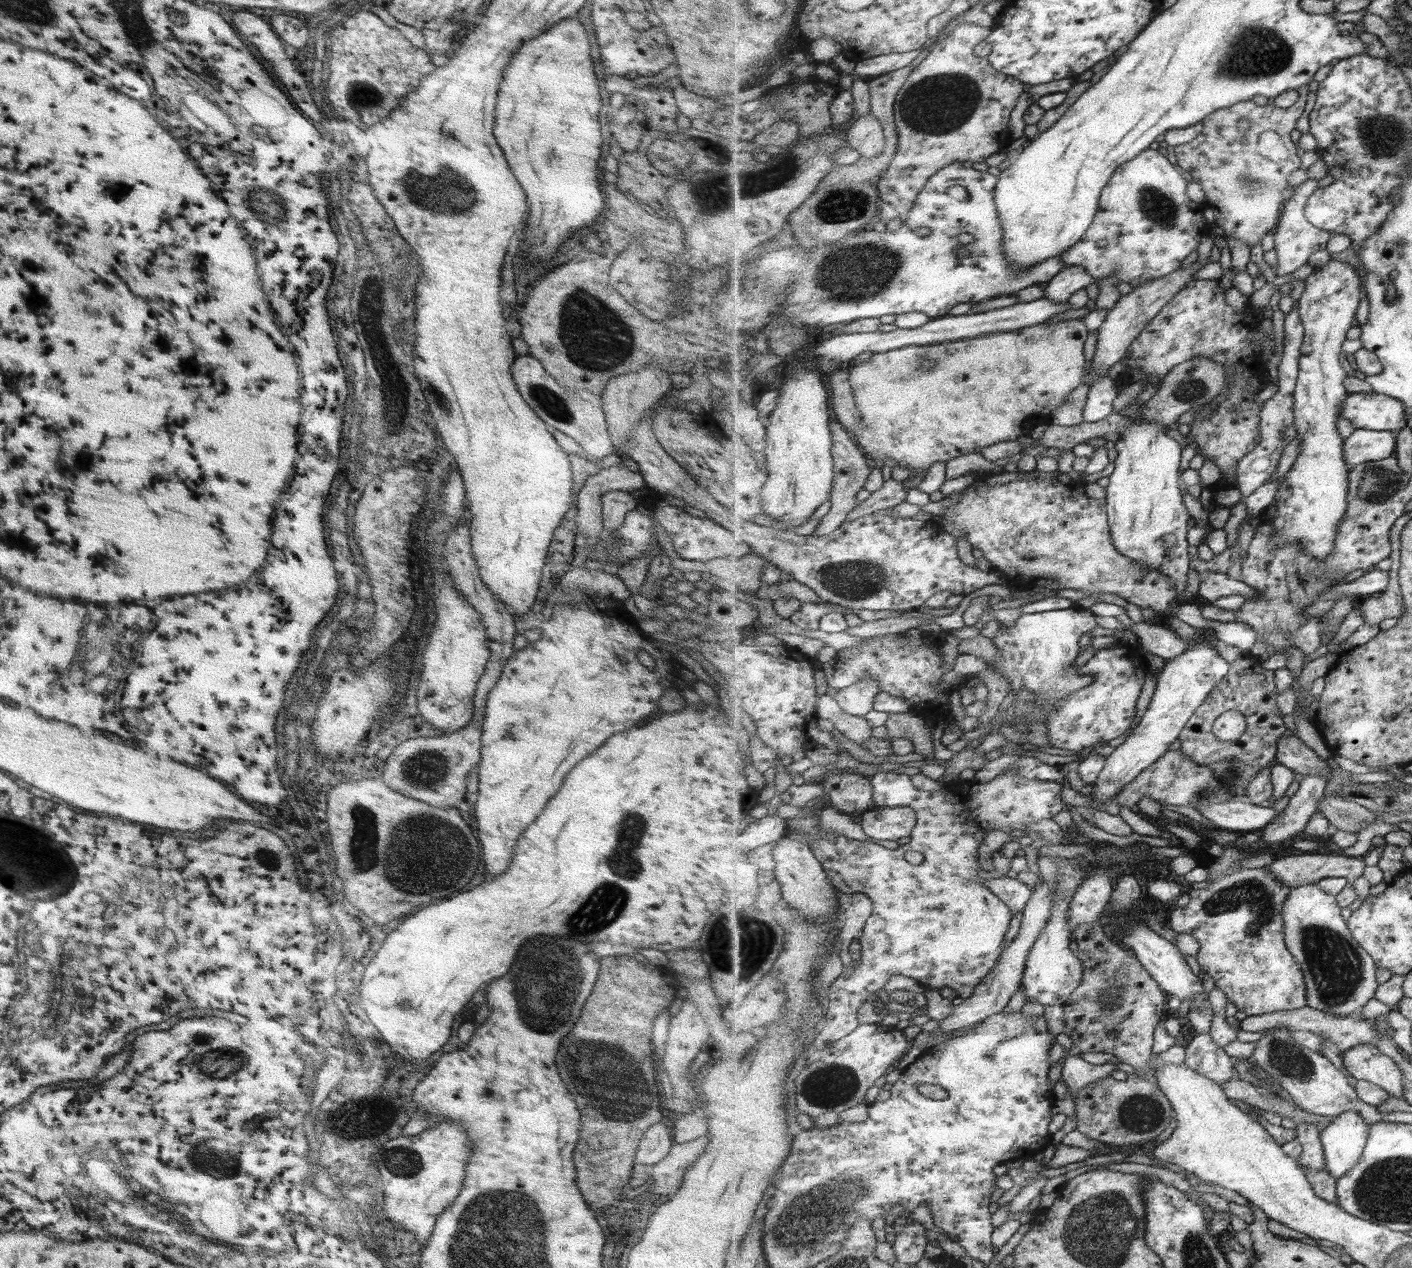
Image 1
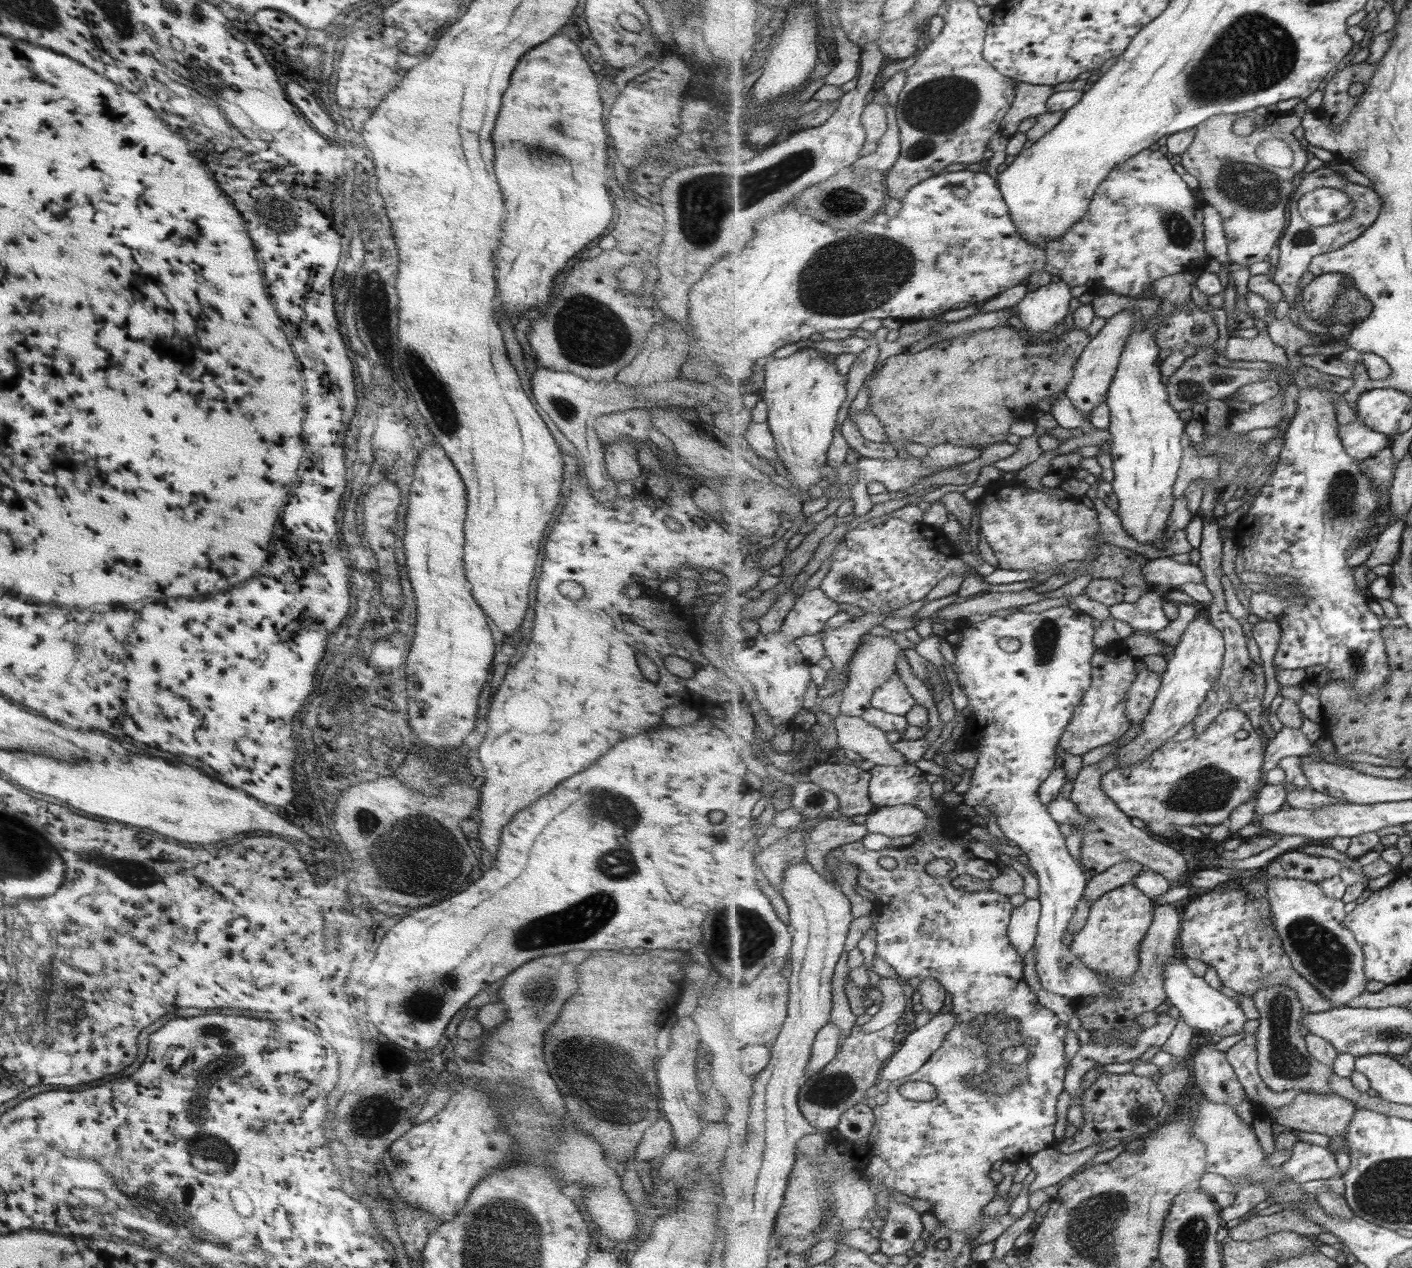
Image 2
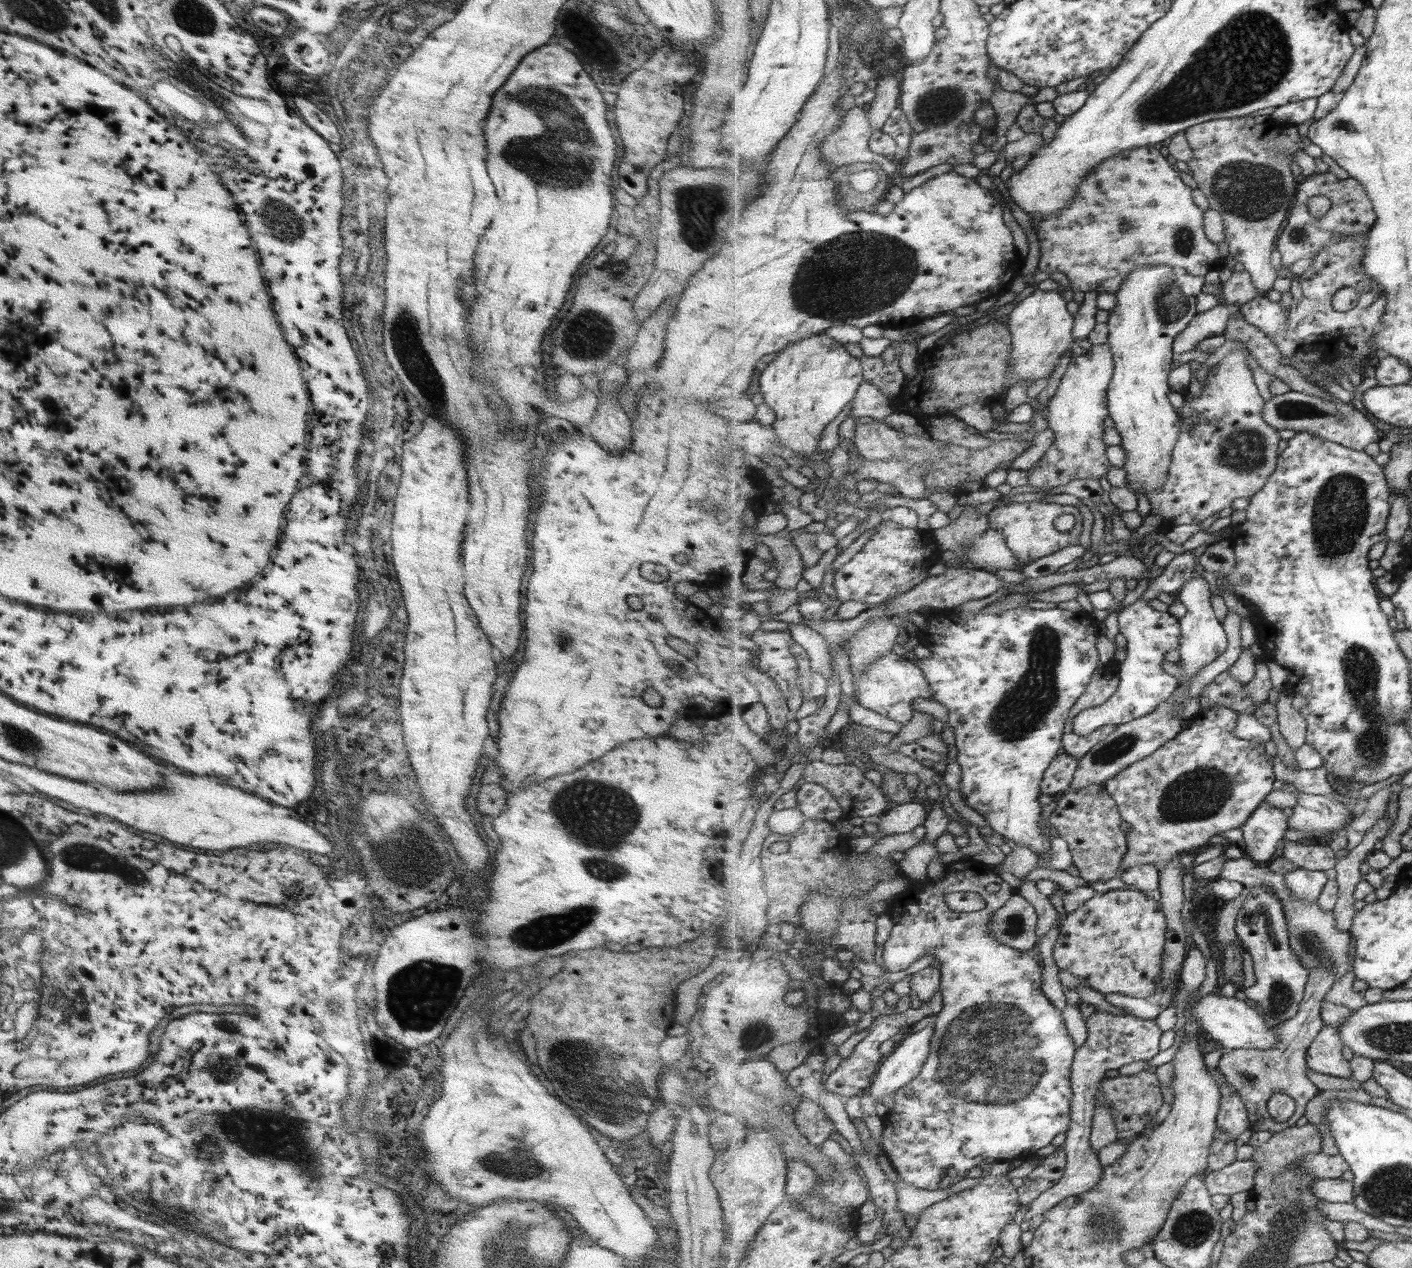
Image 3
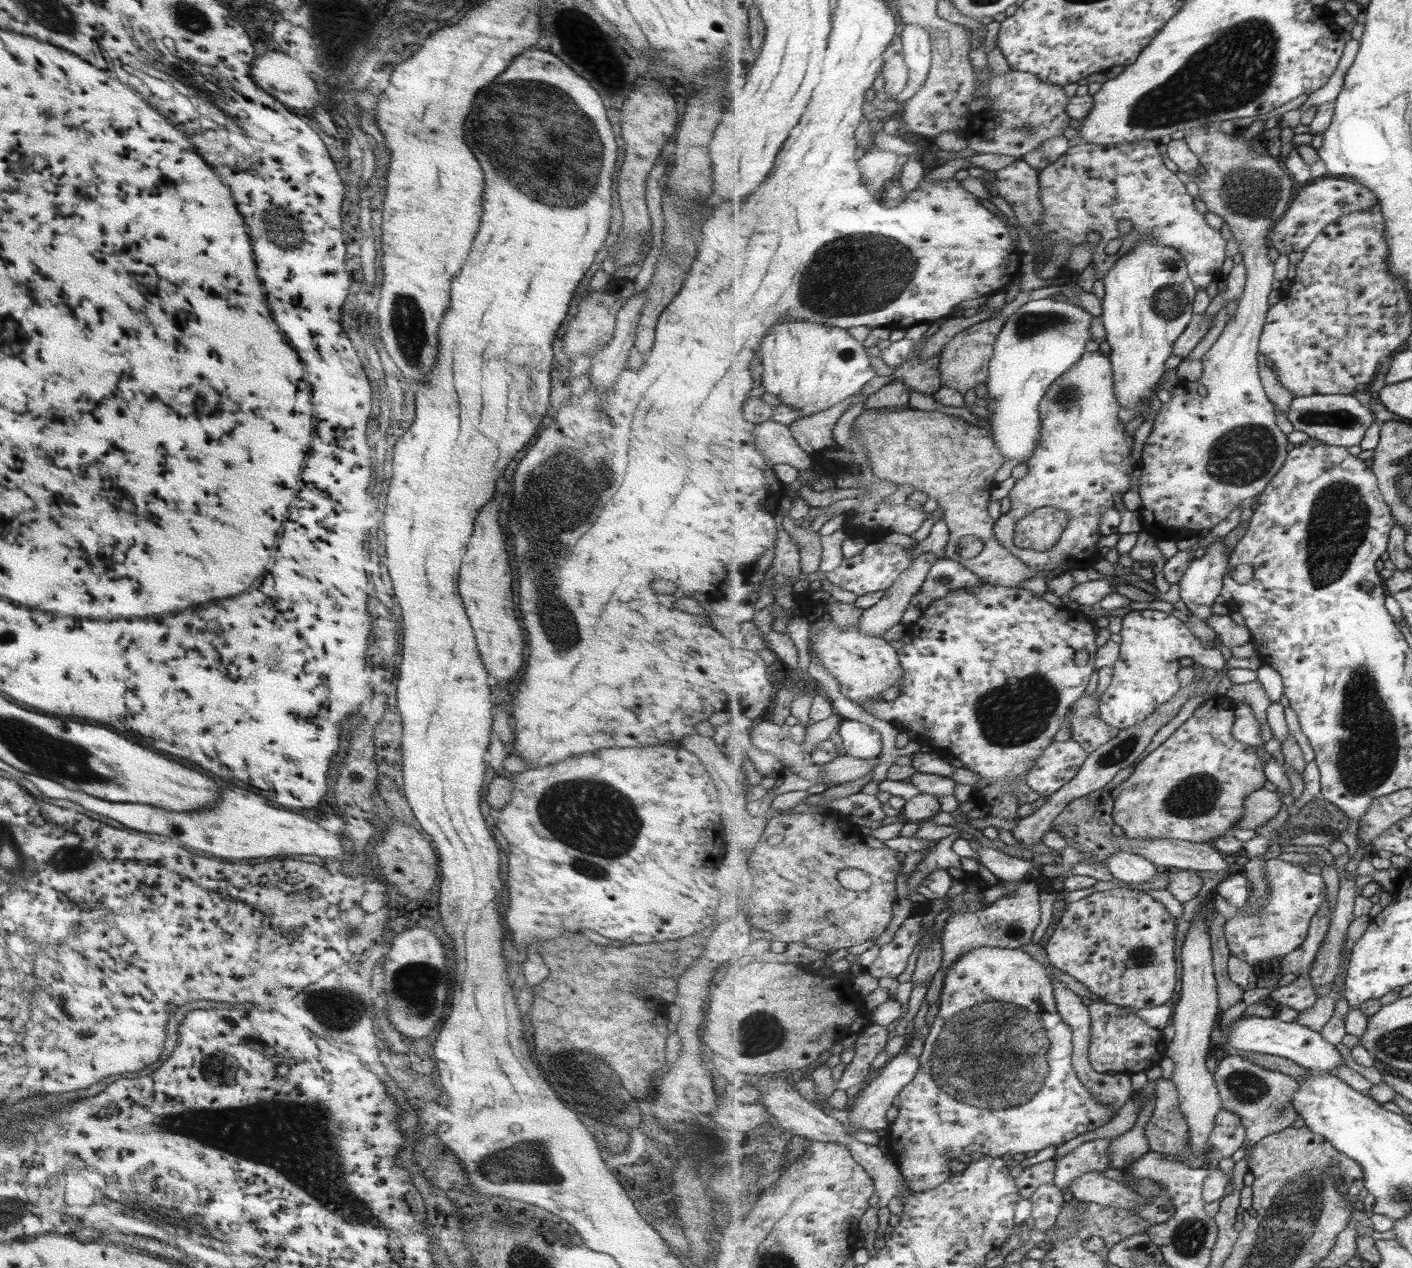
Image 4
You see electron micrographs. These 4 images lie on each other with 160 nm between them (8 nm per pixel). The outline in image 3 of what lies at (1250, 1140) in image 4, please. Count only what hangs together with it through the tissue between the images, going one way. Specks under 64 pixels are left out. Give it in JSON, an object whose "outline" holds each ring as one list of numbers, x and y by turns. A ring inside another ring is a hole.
{"outline":[[1320,964,1317,968,1312,968,1310,979,1308,980,1305,996,1300,1004,1300,1011,1287,1023,1275,1025,1275,1031,1279,1033,1279,1046,1273,1050,1228,1050,1220,1058,1218,1066,1227,1084,1237,1090,1237,1094,1243,1098,1250,1114,1250,1130,1281,1132,1292,1127,1299,1118,1303,1118,1309,1102,1320,1094,1317,1086,1307,1076,1308,1068,1307,1052,1319,1033,1323,1031,1325,1022,1322,1020,1322,1004,1326,994,1336,983,1336,966,1326,966],[1275,1094,1287,1094,1296,1101,1296,1111,1288,1121,1279,1122,1269,1112,1268,1103]]}

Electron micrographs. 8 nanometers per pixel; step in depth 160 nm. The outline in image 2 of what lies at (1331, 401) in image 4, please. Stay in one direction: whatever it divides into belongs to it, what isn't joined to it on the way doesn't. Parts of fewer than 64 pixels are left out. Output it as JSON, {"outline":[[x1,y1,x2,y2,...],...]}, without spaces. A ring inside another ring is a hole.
{"outline":[[1288,381,1282,395,1278,394,1267,402,1253,405,1252,411,1233,413,1227,427,1233,432,1251,432,1257,428,1273,428,1283,418,1288,418,1288,422,1291,422,1298,407,1299,395,1299,386],[1360,420,1340,424,1338,429,1343,444,1346,445,1346,451,1355,460,1362,461,1371,458,1392,445,1392,436,1375,432]]}

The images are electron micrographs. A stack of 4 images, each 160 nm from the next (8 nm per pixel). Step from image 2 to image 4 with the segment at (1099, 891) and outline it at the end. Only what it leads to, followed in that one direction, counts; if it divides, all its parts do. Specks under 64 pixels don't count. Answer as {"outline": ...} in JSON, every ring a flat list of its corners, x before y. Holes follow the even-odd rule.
{"outline":[[1213,695,1177,732,1134,766,1134,771,1115,788,1114,821,1126,838,1176,838,1207,843,1223,837,1246,814,1246,798,1265,786,1263,760,1255,747,1237,740,1232,733,1236,703,1226,695]]}

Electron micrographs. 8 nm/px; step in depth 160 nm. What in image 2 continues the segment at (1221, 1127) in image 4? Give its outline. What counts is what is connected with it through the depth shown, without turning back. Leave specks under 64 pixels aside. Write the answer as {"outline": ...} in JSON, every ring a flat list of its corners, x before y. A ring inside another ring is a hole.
{"outline":[[1212,1043,1199,1047,1191,1060,1193,1083,1209,1100,1235,1107,1248,1096,1225,1054]]}

